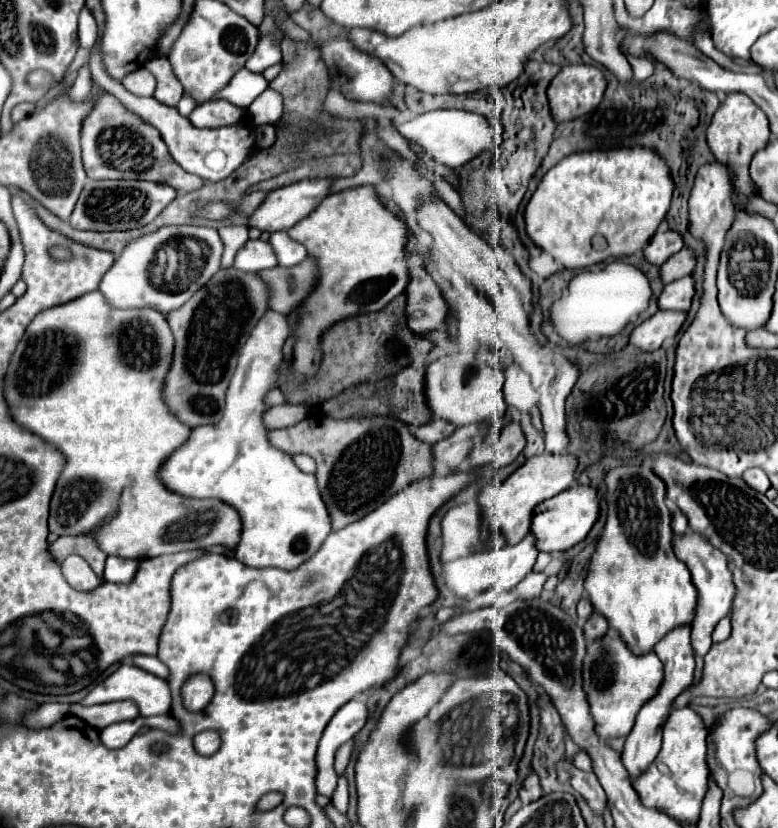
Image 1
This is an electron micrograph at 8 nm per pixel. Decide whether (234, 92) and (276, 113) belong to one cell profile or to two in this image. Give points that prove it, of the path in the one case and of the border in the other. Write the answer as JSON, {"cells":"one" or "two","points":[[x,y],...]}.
{"cells":"two","points":[[247,109],[269,86]]}

